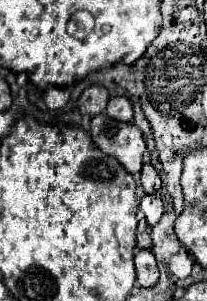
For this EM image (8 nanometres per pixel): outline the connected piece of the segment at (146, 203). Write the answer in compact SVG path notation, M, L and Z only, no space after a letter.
M143 195L139 207L145 213L145 219L147 219L149 227L153 227L163 215L163 203L161 203L161 199L157 195Z

